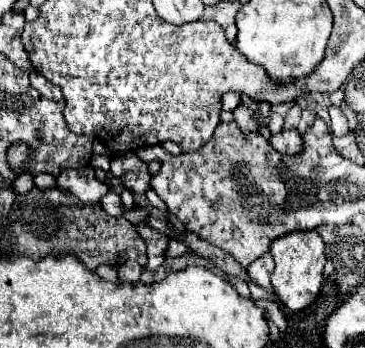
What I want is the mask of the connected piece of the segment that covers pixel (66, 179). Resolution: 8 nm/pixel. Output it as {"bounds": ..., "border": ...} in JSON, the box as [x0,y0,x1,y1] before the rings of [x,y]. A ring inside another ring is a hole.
{"bounds":[57,167,109,201],"border":[[[93,167],[85,169],[63,169],[63,173],[57,177],[57,187],[67,189],[79,197],[79,201],[99,201],[103,195],[107,195],[109,187],[95,179]]]}

